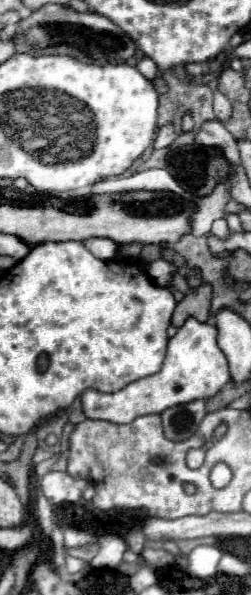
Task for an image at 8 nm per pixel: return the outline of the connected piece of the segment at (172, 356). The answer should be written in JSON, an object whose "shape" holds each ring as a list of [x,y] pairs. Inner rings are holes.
{"shape":[[[188,318],[184,326],[178,328],[176,336],[168,342],[166,360],[158,374],[140,378],[120,392],[102,394],[96,390],[86,390],[82,394],[82,410],[86,418],[106,420],[112,424],[128,424],[138,416],[162,414],[166,408],[186,404],[192,400],[206,400],[228,382],[228,360],[216,344],[216,326],[202,324],[194,318]],[[178,388],[178,390],[174,390]]]}

